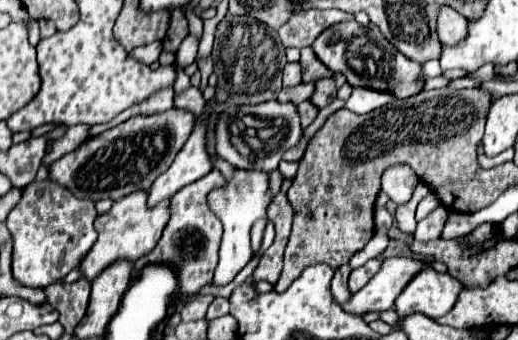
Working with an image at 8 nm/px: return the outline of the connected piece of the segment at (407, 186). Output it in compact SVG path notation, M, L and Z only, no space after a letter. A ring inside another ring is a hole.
M394 165L382 175L382 191L396 205L408 203L416 185L418 185L418 177L416 173L412 173L412 169L408 169L408 165Z

